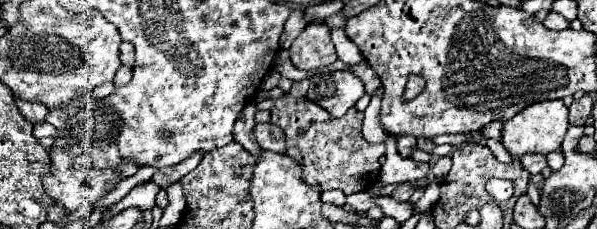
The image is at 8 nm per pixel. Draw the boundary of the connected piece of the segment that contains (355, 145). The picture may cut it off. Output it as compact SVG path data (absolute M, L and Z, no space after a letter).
M284 95L276 101L270 113L270 123L280 127L286 135L286 155L302 163L304 181L320 185L322 191L340 189L346 195L368 191L370 185L376 183L380 175L380 157L376 145L370 145L360 133L364 113L356 107L352 107L344 117L336 119L306 97L294 99L290 95Z

